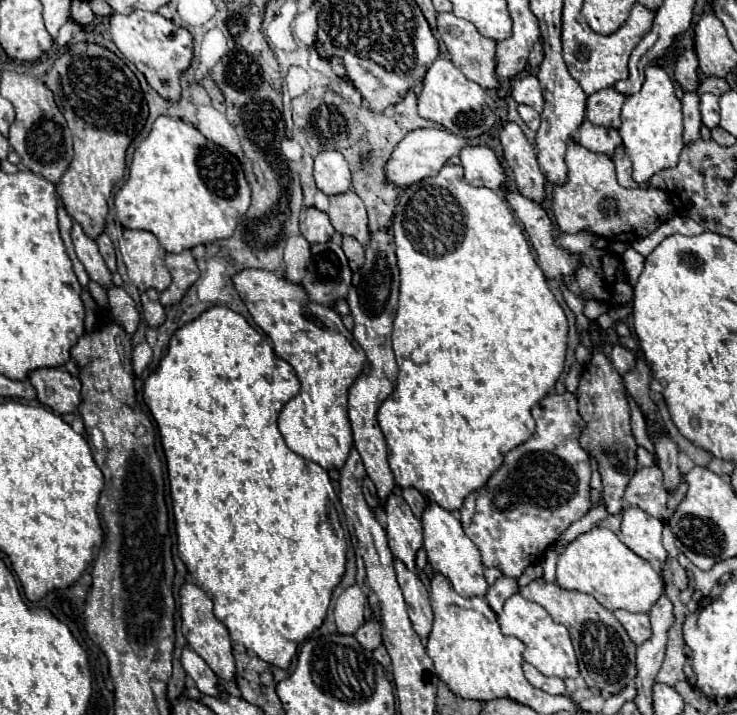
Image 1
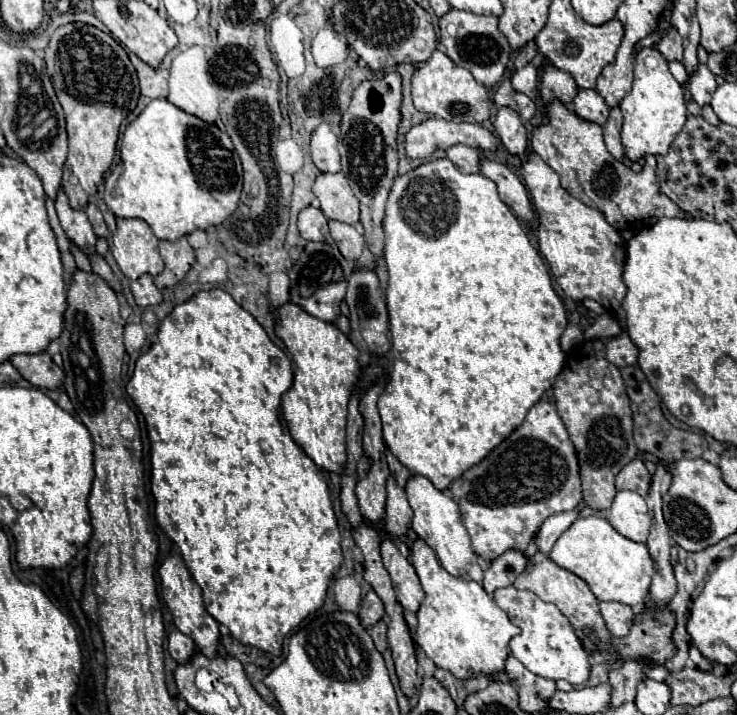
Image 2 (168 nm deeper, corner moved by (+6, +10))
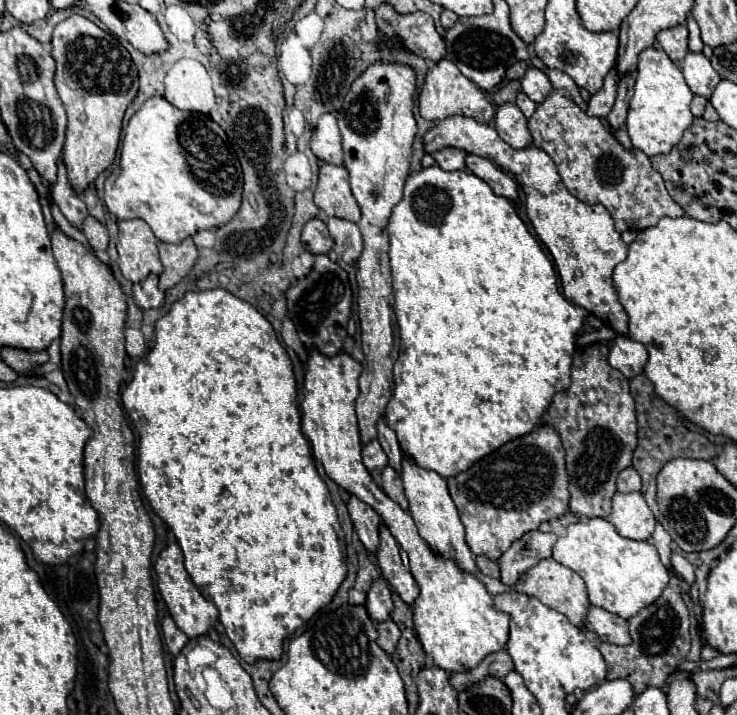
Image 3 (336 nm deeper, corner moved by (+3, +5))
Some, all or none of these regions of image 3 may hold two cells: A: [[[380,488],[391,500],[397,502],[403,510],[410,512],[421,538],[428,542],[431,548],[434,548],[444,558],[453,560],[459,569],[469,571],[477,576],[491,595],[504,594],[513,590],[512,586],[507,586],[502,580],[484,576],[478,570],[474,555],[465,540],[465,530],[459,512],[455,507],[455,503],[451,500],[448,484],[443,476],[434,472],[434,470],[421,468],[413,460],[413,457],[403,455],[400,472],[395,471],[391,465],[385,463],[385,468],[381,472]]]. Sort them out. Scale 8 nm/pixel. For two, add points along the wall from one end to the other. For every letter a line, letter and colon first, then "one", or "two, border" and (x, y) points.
A: two, border (400, 472), (399, 475), (408, 509)

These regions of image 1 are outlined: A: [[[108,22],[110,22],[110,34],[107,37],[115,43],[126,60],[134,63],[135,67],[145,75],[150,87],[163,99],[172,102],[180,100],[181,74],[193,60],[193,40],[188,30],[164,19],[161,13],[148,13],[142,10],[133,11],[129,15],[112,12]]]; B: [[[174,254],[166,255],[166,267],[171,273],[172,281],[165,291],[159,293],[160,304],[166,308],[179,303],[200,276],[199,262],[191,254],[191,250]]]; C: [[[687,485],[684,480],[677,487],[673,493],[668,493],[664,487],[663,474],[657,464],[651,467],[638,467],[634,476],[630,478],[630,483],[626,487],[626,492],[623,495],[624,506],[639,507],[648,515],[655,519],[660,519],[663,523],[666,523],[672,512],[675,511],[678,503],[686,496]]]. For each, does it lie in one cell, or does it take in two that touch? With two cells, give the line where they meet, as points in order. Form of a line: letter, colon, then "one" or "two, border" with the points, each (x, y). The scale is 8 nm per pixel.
A: one
B: one
C: one

